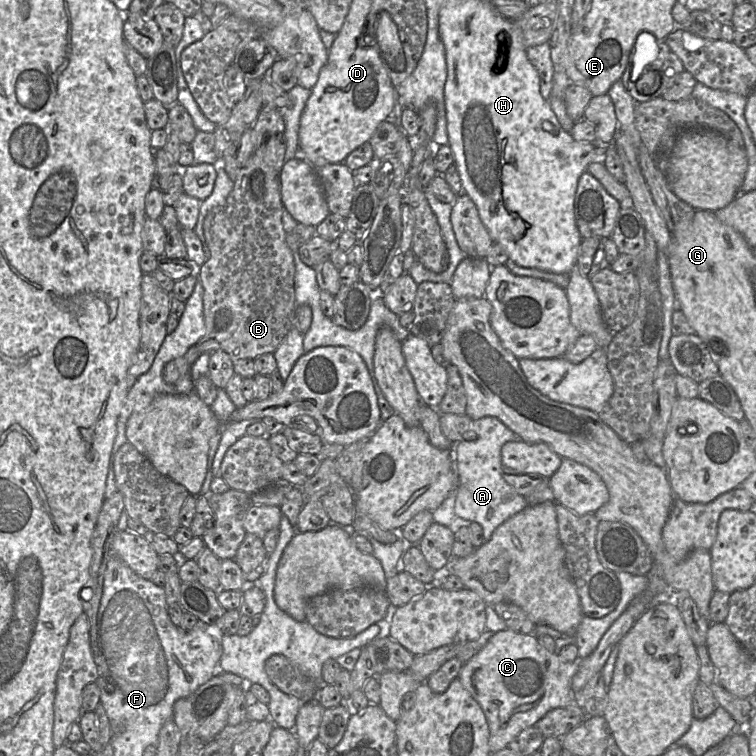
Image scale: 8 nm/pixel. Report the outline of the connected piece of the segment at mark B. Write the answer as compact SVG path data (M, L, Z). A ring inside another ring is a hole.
M253 155L239 171L234 188L224 204L213 208L205 217L203 231L210 250L210 258L197 269L198 279L204 288L203 309L206 333L185 355L168 362L162 377L167 384L190 373L196 359L203 353L222 350L231 360L255 359L273 353L293 326L298 308L295 299L295 263L293 253L286 242L282 223L283 203L280 193L280 173L267 165L262 158Z

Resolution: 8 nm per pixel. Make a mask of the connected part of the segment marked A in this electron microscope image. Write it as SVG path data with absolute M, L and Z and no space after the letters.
M495 417L473 420L471 430L464 439L454 445L457 487L455 490L455 514L458 518L477 522L483 530L484 542L511 517L528 507L525 497L518 494L503 478L501 449L510 441L522 440Z

